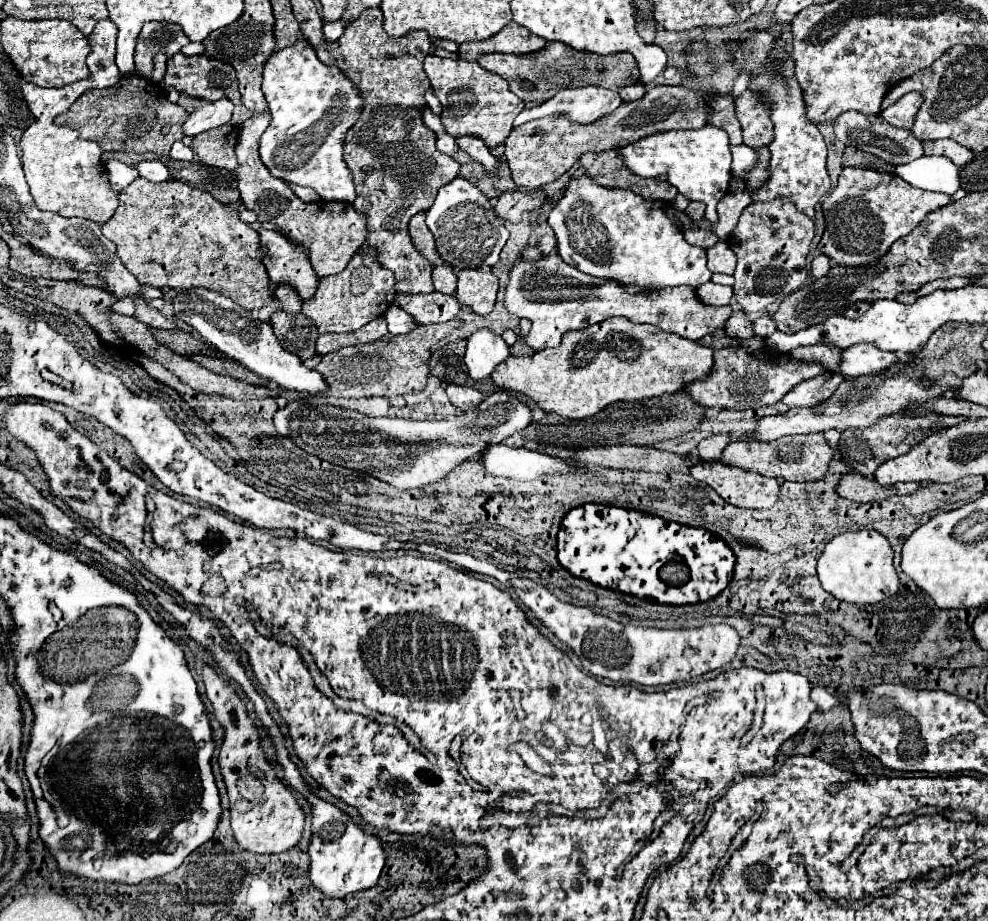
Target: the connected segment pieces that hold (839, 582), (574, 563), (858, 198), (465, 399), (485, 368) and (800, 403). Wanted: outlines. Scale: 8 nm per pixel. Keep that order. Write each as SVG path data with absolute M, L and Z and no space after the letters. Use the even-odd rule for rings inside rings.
M877 530L845 532L825 544L817 562L821 586L835 598L851 604L877 604L899 590L899 576L893 568L893 548Z
M601 504L573 508L563 518L559 528L557 558L561 566L573 576L589 580L601 588L619 590L637 598L673 606L697 604L715 598L727 588L729 580L733 578L735 566L731 548L709 530L689 528L677 522L665 524L665 520L657 516ZM667 564L671 566L671 570L669 574L665 574L665 578L661 578L661 568ZM673 568L677 572L681 570L683 574L687 570L689 578L683 576L685 586L665 586L681 580L677 578Z
M843 168L837 188L823 202L827 228L819 242L819 250L839 266L867 266L887 254L891 244L919 226L929 212L951 202L949 194L913 188L897 174L883 174L865 168Z
M457 384L447 386L447 396L453 402L453 406L457 406L463 412L473 410L483 400L483 394L479 390L469 386L457 386Z
M479 330L469 336L464 362L469 376L475 380L489 378L493 370L505 358L509 358L509 346L491 330Z
M823 372L821 376L805 380L797 384L793 390L789 390L783 398L783 404L787 404L789 408L813 408L825 402L841 382L843 382L841 374Z

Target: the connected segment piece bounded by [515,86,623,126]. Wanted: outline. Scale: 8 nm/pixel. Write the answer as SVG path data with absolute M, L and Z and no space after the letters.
M583 86L583 88L567 88L559 90L547 102L525 108L517 118L515 126L543 118L543 116L565 116L575 124L593 124L611 112L615 112L623 100L617 92L611 92L601 86Z

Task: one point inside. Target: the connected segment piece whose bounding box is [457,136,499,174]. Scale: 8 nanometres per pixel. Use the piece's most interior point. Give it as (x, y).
(473, 146)

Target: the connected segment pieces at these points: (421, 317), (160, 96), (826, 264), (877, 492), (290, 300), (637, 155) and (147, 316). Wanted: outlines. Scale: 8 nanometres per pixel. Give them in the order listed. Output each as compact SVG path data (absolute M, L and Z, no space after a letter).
M431 292L431 294L419 294L419 296L397 296L395 304L405 308L417 324L435 324L435 322L447 322L457 318L461 304L455 296Z
M129 74L127 78L121 78L117 82L117 86L83 92L71 104L71 108L65 114L59 114L55 118L55 124L57 126L69 126L69 128L77 130L81 138L97 142L103 148L103 162L107 162L111 158L117 158L117 160L121 160L129 166L135 166L137 162L141 162L145 158L167 158L173 142L183 140L183 136L185 136L183 134L183 124L185 124L187 116L189 114L185 112L185 108L167 100L165 90L157 82L135 76L135 74Z
M819 254L813 262L811 262L811 274L815 278L823 278L831 268L831 260L825 256L825 254Z
M849 472L841 478L837 492L843 498L849 498L855 502L871 502L871 500L885 500L885 498L897 496L897 494L915 494L917 488L921 488L917 482L901 482L895 486L881 486L875 478L865 478L857 472Z
M279 286L275 290L275 296L277 296L277 300L285 312L291 312L291 314L301 312L301 298L297 296L297 292L291 286Z
M707 124L697 130L669 130L645 136L637 142L617 148L625 166L641 178L665 176L687 200L697 200L707 206L707 220L717 222L717 202L727 194L731 182L731 152L727 132Z
M137 298L135 300L135 314L133 314L137 320L141 320L143 324L147 326L153 326L153 328L161 328L161 330L173 330L177 328L177 322L173 320L167 320L159 310L155 310L147 300L143 298Z

